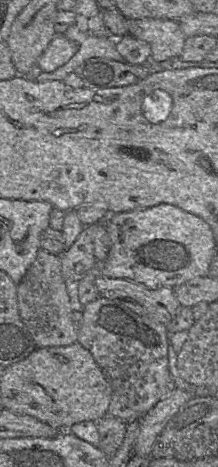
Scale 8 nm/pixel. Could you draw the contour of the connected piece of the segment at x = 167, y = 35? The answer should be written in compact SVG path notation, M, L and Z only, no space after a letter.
M128 19L129 34L147 42L151 48L151 62L177 58L186 40L179 23L170 19Z

